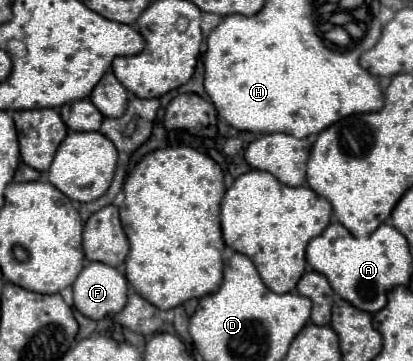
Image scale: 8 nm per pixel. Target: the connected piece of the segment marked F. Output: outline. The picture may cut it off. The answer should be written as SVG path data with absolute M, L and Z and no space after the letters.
M91 262L81 270L73 284L75 308L91 320L117 314L127 304L127 288L125 276L115 268Z

